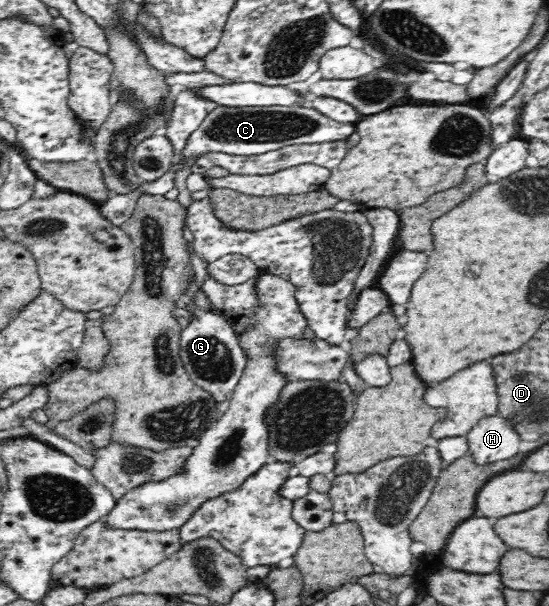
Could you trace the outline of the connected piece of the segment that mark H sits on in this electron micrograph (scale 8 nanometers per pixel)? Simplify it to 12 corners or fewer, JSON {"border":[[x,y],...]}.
{"border":[[482,418],[466,435],[475,465],[510,459],[520,436],[510,420]]}

